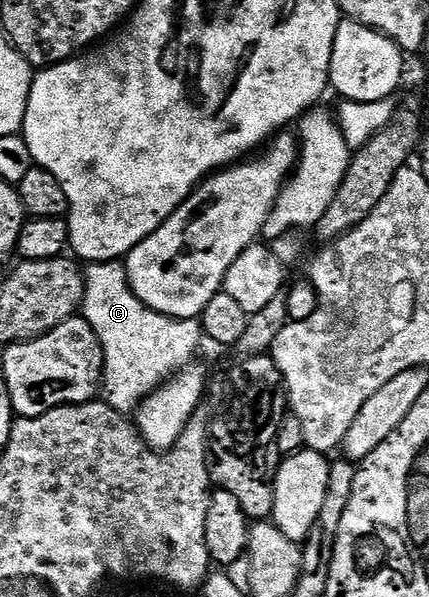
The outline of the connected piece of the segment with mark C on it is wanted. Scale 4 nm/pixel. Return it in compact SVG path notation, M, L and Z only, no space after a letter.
M120 261L94 262L86 265L83 273L85 298L80 313L87 324L91 324L95 336L99 336L103 348L103 398L111 408L129 416L153 391L196 359L193 357L203 343L201 324L195 318L172 318L147 308L147 304L135 296Z

